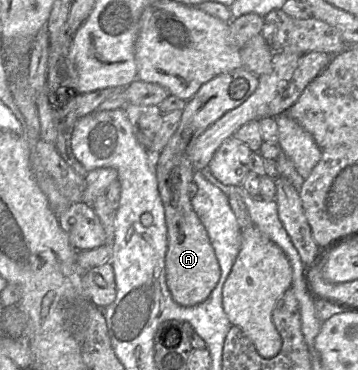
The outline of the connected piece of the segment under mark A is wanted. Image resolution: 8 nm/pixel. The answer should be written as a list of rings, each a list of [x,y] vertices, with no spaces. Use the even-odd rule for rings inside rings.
[[[244,68],[219,74],[204,83],[186,102],[177,129],[154,160],[158,191],[167,225],[166,283],[173,300],[181,306],[191,307],[205,301],[220,278],[220,266],[214,248],[188,195],[194,173],[190,151],[197,138],[211,124],[227,111],[244,103],[255,92],[258,84],[258,77]]]

